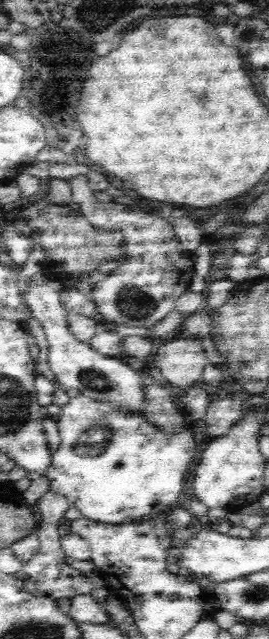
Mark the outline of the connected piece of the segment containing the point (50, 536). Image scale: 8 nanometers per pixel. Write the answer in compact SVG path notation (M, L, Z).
M49 491L41 497L38 505L39 523L37 537L40 541L39 551L29 560L24 562L24 566L19 572L23 584L27 590L35 596L49 597L51 600L71 599L81 595L91 595L96 589L94 581L85 572L73 568L66 562L65 554L61 549L61 535L59 535L59 525L61 519L65 517L69 505L63 497L56 497Z

